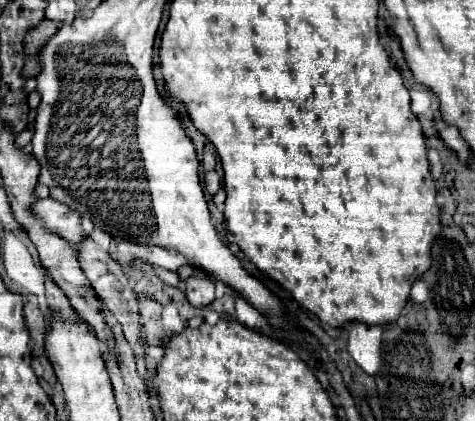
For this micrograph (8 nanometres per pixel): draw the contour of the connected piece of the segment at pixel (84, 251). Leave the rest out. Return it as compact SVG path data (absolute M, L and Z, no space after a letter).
M88 239L86 243L76 245L78 249L78 259L82 263L82 269L86 271L84 275L88 277L88 281L92 283L96 295L106 303L108 311L118 319L118 323L122 325L124 337L130 343L136 359L144 359L144 347L142 347L142 331L140 331L140 319L138 319L138 295L134 293L134 289L130 287L126 275L122 273L122 267L118 265L116 259L110 257L110 253L102 251L92 239Z

